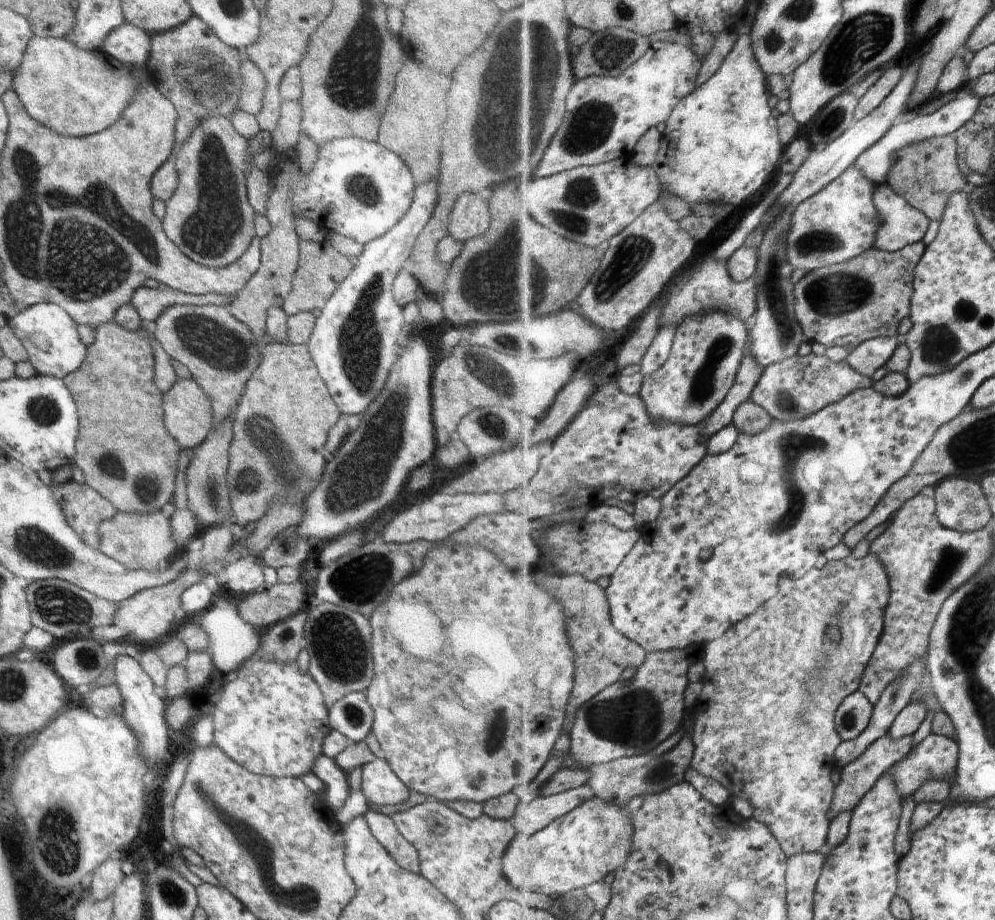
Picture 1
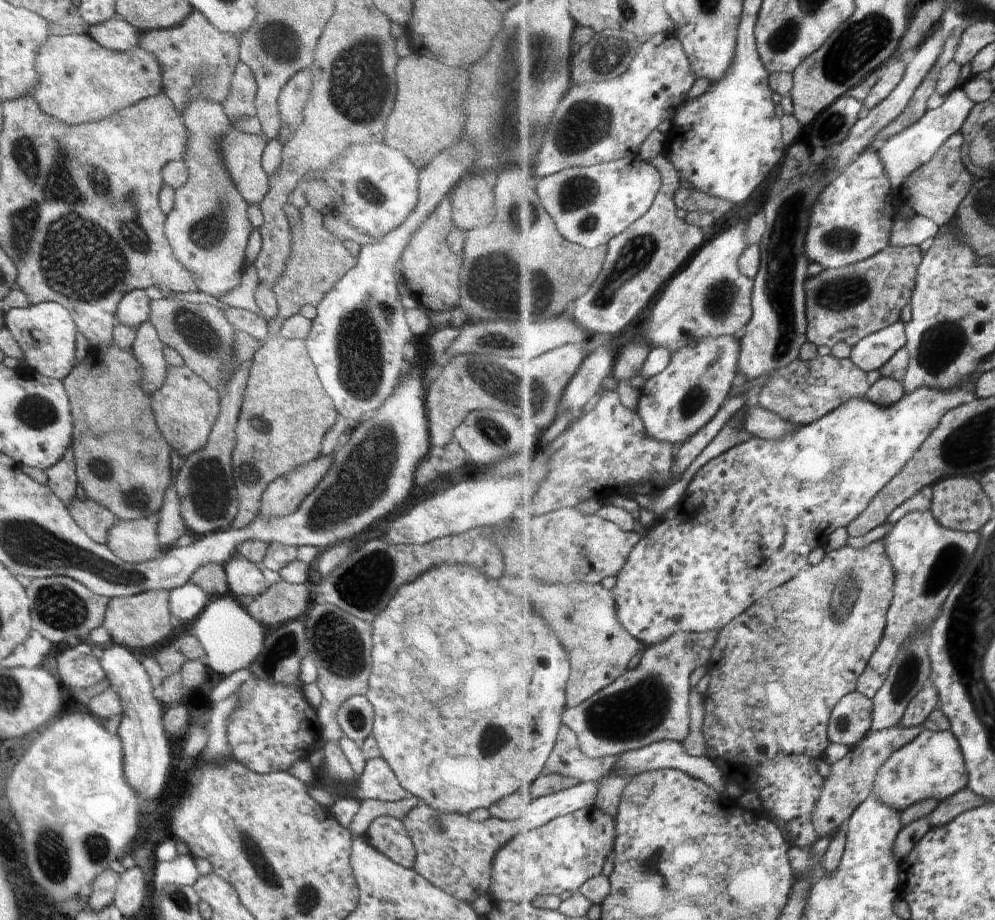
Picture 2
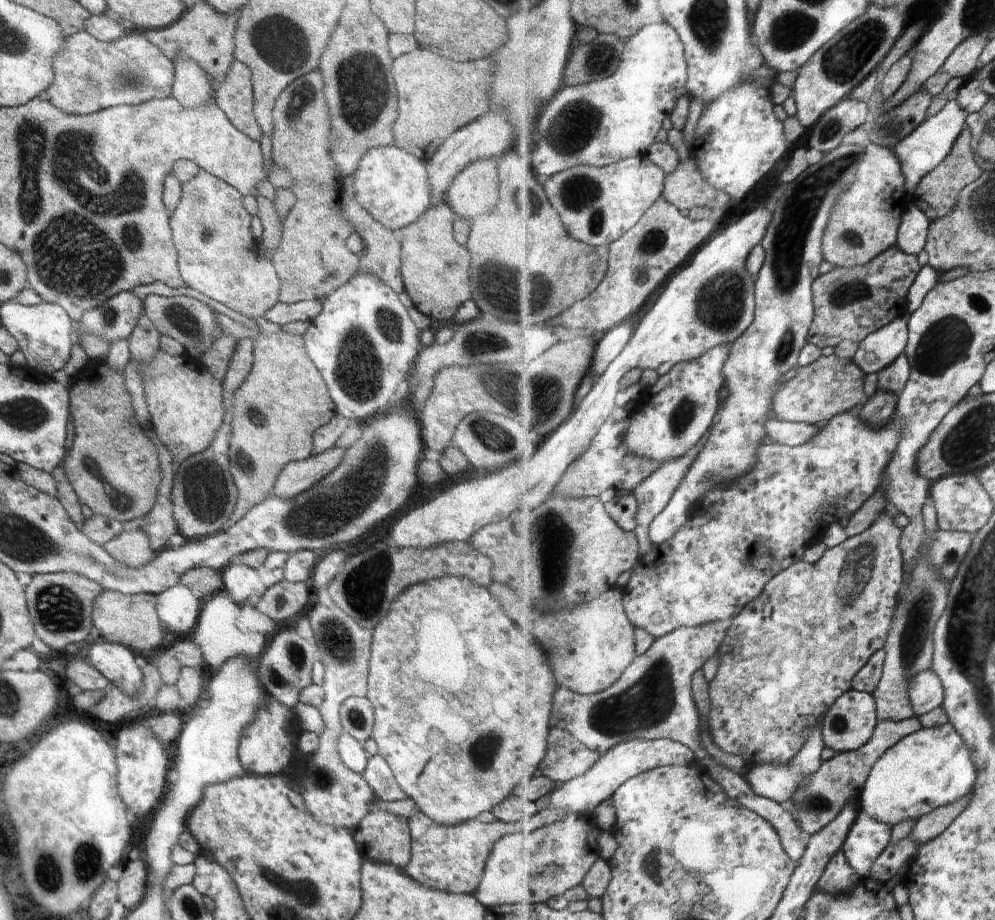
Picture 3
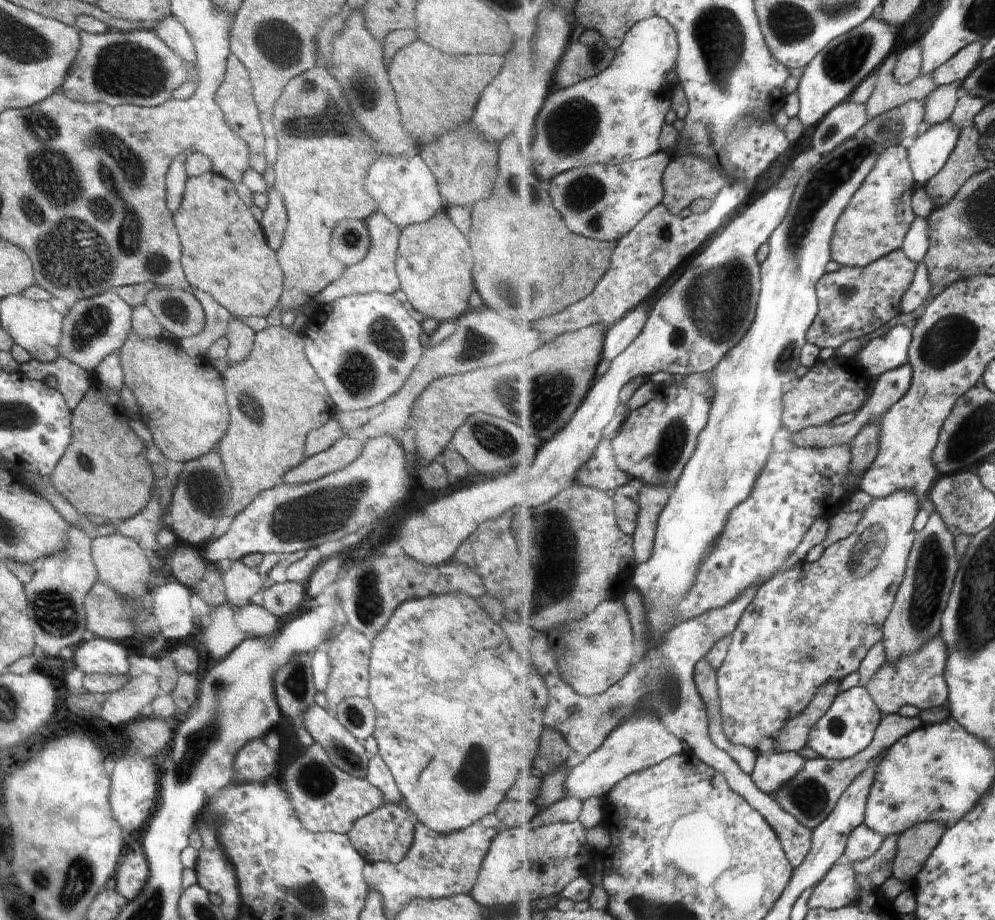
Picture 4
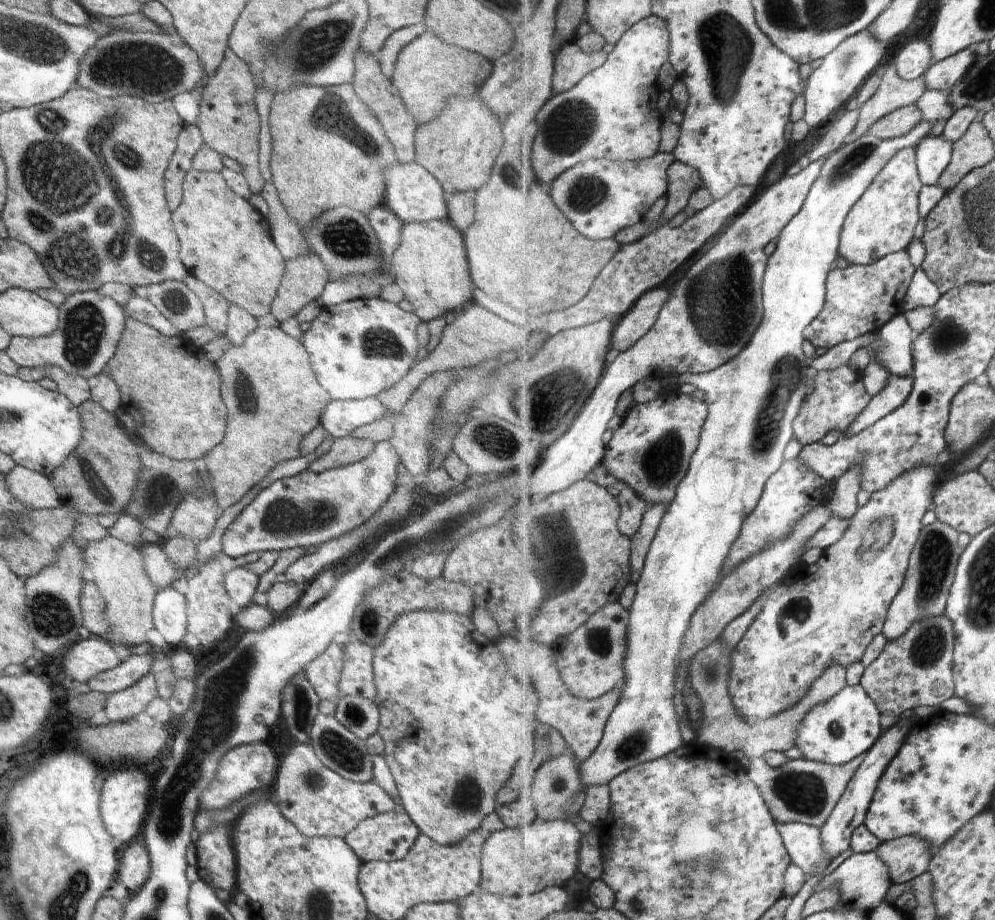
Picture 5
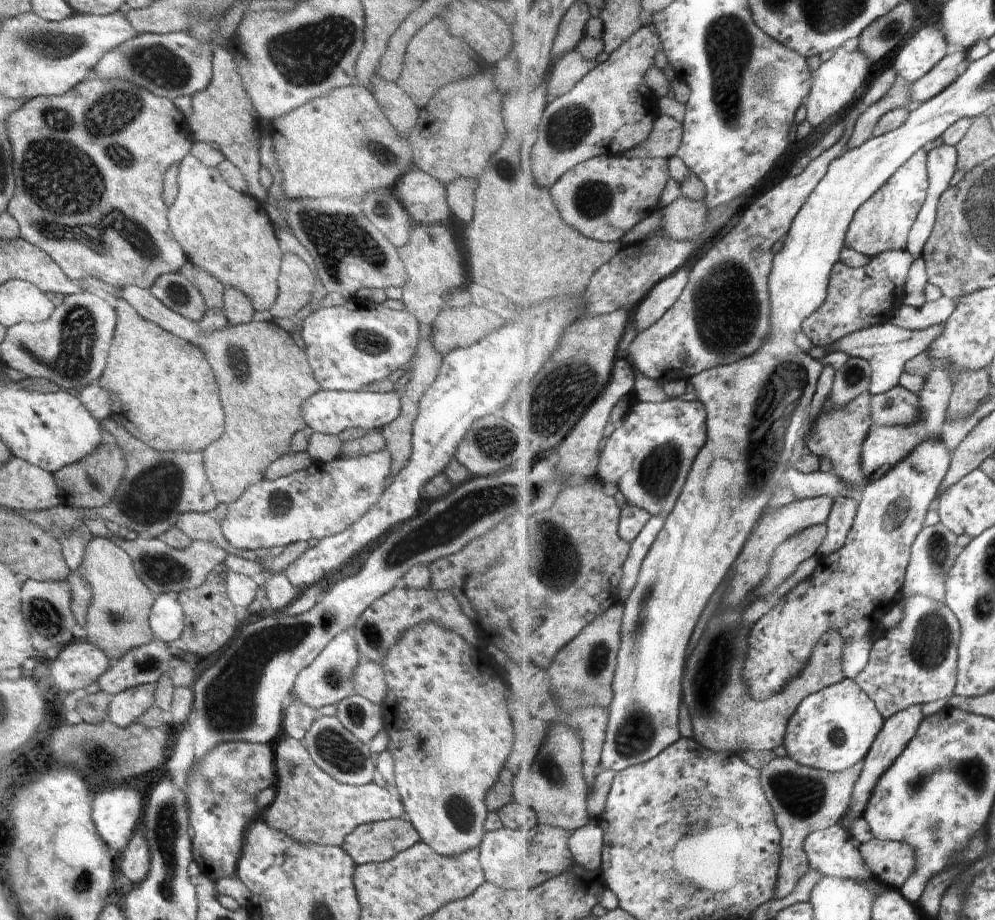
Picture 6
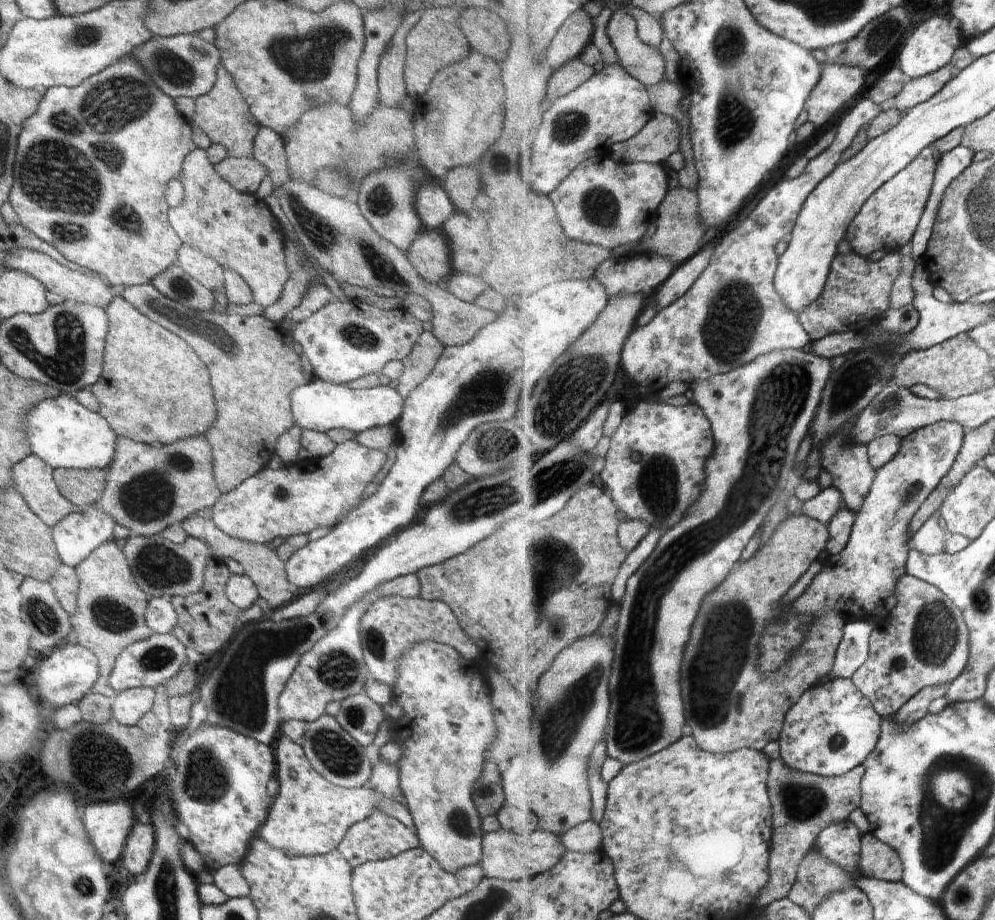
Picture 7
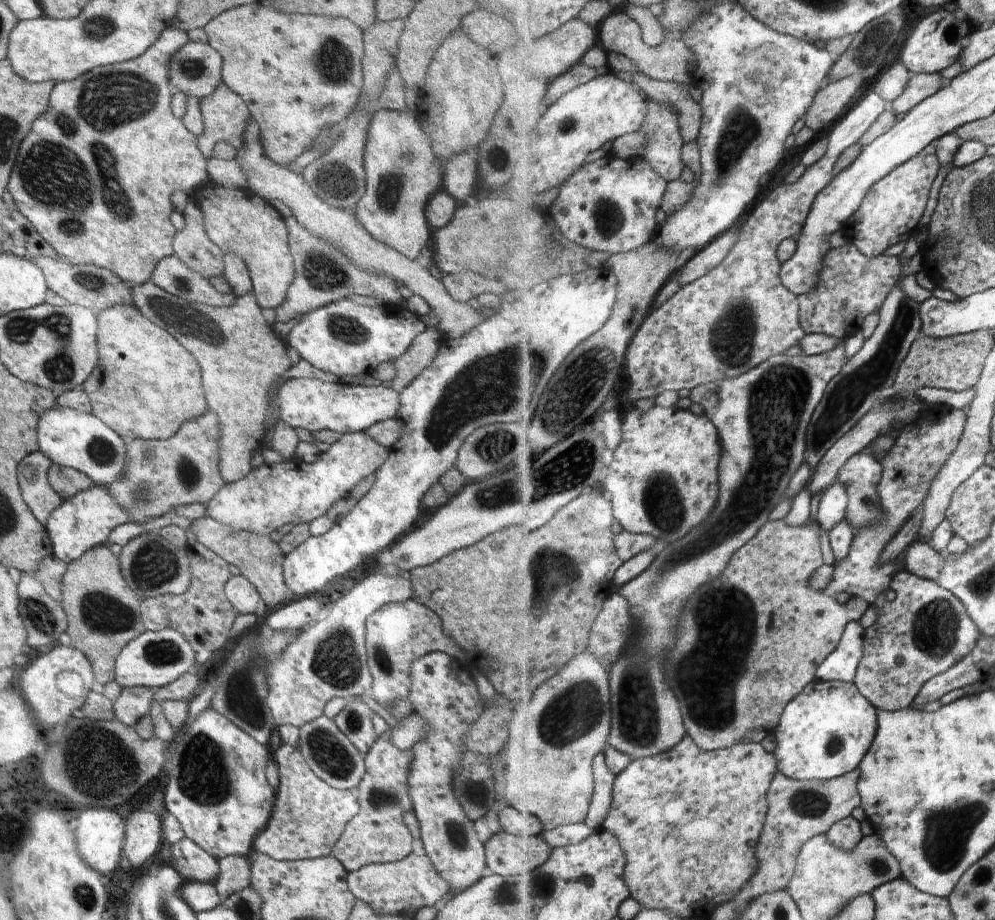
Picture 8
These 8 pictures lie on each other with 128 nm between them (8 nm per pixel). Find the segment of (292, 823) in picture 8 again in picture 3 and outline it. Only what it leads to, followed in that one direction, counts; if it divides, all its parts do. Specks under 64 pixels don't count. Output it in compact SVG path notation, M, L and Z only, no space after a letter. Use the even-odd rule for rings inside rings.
M316 604L308 616L314 640L318 644L317 659L324 666L324 700L318 707L320 716L324 720L324 732L319 735L318 748L316 752L308 758L304 764L304 770L299 774L300 786L302 786L302 800L310 814L316 818L318 824L322 826L332 826L333 828L352 828L370 812L373 808L374 792L361 774L350 770L338 754L338 736L343 731L341 727L339 710L347 698L364 697L368 688L368 673L370 660L370 632L358 626L355 622L344 614L336 606L328 608Z

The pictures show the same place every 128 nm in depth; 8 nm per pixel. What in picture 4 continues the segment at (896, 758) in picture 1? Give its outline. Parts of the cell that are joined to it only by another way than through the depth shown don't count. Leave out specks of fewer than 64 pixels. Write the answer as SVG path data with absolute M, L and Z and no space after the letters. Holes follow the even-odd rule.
M898 713L885 715L885 720L878 727L877 737L870 748L866 748L856 757L846 758L846 760L834 760L822 756L808 760L804 770L774 797L804 826L807 826L810 830L816 830L834 812L853 782L856 782L866 770L870 770L870 766L874 764L874 760L878 760L878 756L882 756L898 741L901 741L907 734L912 734L912 732L918 730L923 724L924 720L921 716L910 718Z

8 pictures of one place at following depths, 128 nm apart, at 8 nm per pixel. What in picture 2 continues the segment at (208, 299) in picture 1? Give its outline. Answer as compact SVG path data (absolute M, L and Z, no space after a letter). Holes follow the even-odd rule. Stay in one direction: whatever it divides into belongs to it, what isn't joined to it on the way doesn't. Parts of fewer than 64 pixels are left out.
M253 266L248 267L243 272L238 288L226 292L226 294L220 296L218 300L227 307L244 309L254 314L258 314L258 316L263 316L254 298L254 291L258 288L258 285L259 280L256 269ZM134 289L128 292L118 304L116 319L128 328L136 329L137 326L149 320L150 301L146 289Z

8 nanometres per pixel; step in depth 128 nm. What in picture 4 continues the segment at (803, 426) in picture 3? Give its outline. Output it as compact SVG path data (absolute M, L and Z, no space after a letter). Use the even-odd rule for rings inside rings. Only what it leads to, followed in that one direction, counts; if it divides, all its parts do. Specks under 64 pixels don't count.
M908 362L908 364L904 364L904 366L900 366L900 368L887 372L879 377L878 382L875 384L873 395L869 398L865 407L857 412L853 421L850 421L849 423L843 425L831 425L830 423L827 423L822 426L806 428L806 430L802 430L802 432L790 432L790 430L785 430L783 431L784 436L802 449L828 448L828 446L834 446L834 444L848 444L848 446L850 446L850 444L854 442L856 436L866 428L866 422L870 424L872 420L881 418L884 413L887 413L894 406L894 404L900 402L900 400L906 396L912 386L914 374L914 367Z

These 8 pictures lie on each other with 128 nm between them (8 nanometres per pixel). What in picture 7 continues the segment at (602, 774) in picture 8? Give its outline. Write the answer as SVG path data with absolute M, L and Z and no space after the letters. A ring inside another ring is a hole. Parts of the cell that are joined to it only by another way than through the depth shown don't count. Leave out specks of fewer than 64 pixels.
M606 741L600 742L593 756L590 758L590 782L593 790L593 822L601 823L605 820L608 808L608 796L611 782L606 782L602 776L605 762L609 760L609 747Z

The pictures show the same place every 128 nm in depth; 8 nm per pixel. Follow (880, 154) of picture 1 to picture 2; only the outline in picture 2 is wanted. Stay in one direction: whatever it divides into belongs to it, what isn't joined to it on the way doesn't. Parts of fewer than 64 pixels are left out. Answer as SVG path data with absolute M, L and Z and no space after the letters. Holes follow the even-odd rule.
M962 87L958 88L948 95L943 105L929 110L916 124L879 145L878 154L881 154L882 162L886 163L886 172L890 174L898 194L902 193L908 178L918 168L930 162L954 134L962 131L974 108L976 108L974 100Z

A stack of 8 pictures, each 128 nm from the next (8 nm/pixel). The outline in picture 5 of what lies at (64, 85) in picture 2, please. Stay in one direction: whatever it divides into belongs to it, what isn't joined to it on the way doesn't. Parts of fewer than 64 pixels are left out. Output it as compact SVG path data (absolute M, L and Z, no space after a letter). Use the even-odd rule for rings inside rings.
M111 29L96 40L96 46L82 56L78 64L77 88L93 90L100 98L134 96L156 104L184 92L193 92L204 78L198 54L184 39L175 39L164 31L130 32Z

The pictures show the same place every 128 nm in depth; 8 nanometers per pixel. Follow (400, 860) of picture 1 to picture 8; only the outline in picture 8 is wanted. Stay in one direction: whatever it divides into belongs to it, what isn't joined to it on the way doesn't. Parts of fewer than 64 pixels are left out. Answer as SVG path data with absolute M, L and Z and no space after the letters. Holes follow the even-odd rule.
M388 732L379 736L365 754L366 772L355 790L360 804L358 816L346 824L331 852L348 873L368 864L396 862L412 853L413 836L402 818L405 812L413 810L408 796L408 772L412 756L412 749L402 752L399 748L394 748Z

